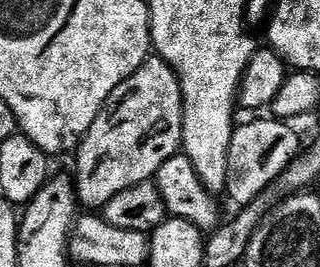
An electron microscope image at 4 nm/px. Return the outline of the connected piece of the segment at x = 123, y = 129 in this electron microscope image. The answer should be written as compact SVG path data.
M156 55L150 56L149 60L141 66L139 71L135 71L123 83L119 83L119 87L115 87L112 99L102 107L101 114L95 119L95 123L89 128L89 133L81 142L76 150L77 157L77 173L75 172L75 188L77 198L82 206L85 205L86 210L101 211L104 210L105 204L111 199L115 199L115 195L119 195L119 191L127 191L127 187L135 187L135 183L143 183L150 179L156 178L159 167L163 167L163 163L167 163L167 159L178 156L179 150L182 148L181 136L183 135L183 117L185 115L185 100L181 97L181 83L177 78L177 73L170 65Z

